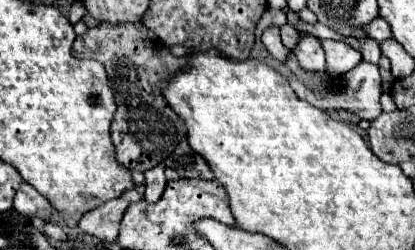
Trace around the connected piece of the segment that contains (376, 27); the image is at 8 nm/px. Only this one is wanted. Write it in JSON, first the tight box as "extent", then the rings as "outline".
{"extent":[364,17,392,41],"outline":[[[376,17],[368,25],[364,25],[364,33],[366,33],[366,37],[376,39],[376,41],[384,41],[384,39],[392,37],[390,27],[388,27],[388,23],[382,17]]]}

